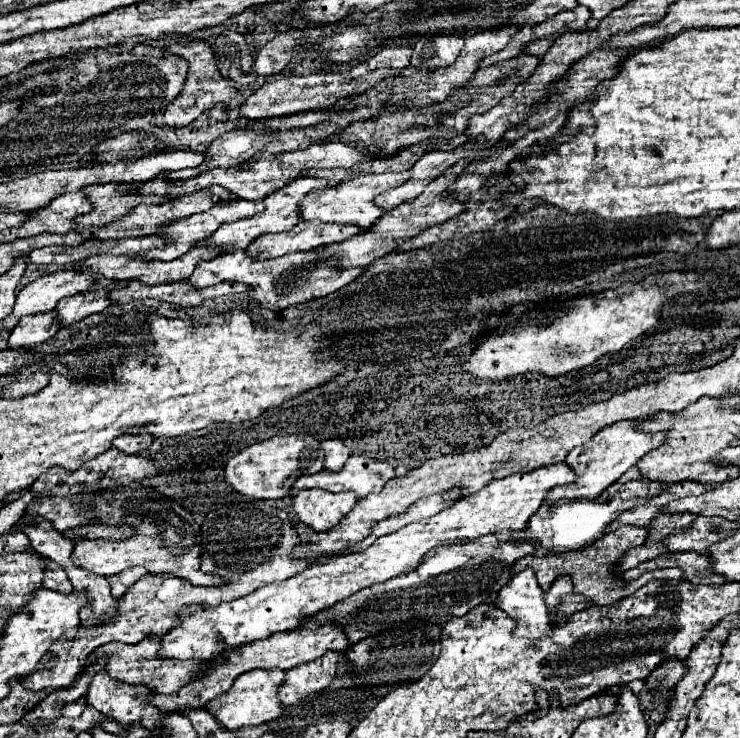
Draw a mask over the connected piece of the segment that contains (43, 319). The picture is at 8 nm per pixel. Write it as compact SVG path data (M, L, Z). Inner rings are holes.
M50 312L40 316L24 316L16 324L16 328L10 332L8 348L30 348L34 344L46 342L56 332L58 332L56 320L52 320Z

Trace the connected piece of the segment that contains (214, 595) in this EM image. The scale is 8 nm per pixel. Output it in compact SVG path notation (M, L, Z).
M144 574L128 592L126 596L120 600L120 614L114 622L96 628L92 632L82 632L80 636L76 636L76 640L72 640L72 644L68 646L68 662L56 662L48 668L44 668L44 672L34 672L32 676L24 678L24 688L28 690L42 690L42 688L60 688L64 684L72 684L72 678L76 678L80 666L86 664L86 658L100 646L118 640L124 644L136 644L142 638L156 634L156 636L164 636L164 632L176 628L176 624L180 624L180 612L182 606L216 606L218 602L224 600L234 600L242 596L242 580L228 580L226 584L218 584L218 586L194 586L188 580L176 578L176 576L166 576L166 574Z

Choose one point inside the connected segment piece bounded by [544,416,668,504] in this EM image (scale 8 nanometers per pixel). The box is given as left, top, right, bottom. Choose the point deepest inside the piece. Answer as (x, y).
(600, 462)

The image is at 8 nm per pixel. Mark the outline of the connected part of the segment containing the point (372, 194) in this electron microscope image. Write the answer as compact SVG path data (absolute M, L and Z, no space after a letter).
M408 172L374 174L374 176L358 176L356 180L350 180L338 186L326 186L326 188L312 190L302 198L300 218L336 222L336 224L356 224L360 228L370 228L382 216L382 210L374 206L374 198L392 186L400 186L404 180L408 180Z

